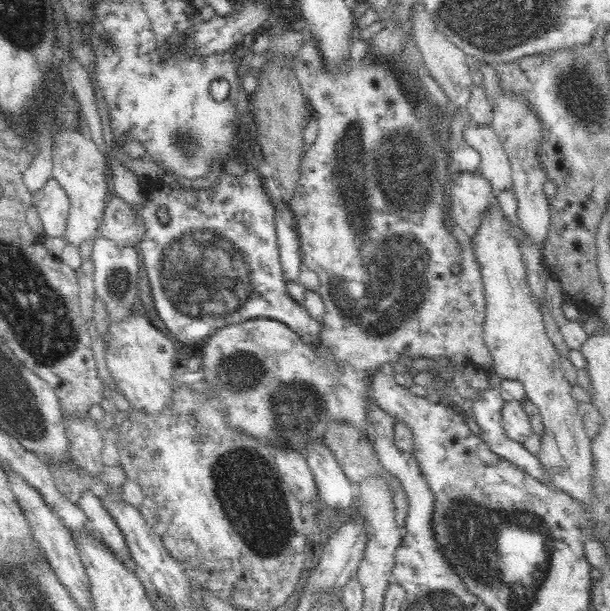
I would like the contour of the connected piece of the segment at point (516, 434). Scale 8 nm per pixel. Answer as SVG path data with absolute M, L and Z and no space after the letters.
M505 396L501 408L501 427L508 439L524 443L532 433L523 401Z

